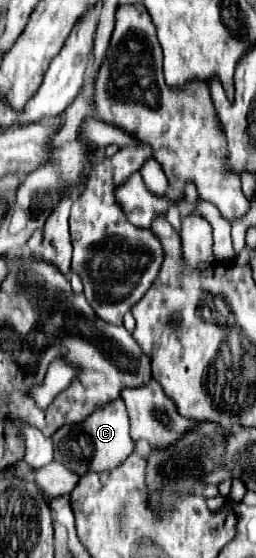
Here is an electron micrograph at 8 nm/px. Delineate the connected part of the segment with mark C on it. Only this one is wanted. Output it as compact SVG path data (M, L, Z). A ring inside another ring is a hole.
M113 400L93 410L83 422L61 426L53 434L53 448L61 450L65 458L73 460L73 472L77 472L79 476L87 472L107 472L123 464L125 458L135 450L135 444L129 436L129 418L125 404L121 400Z

